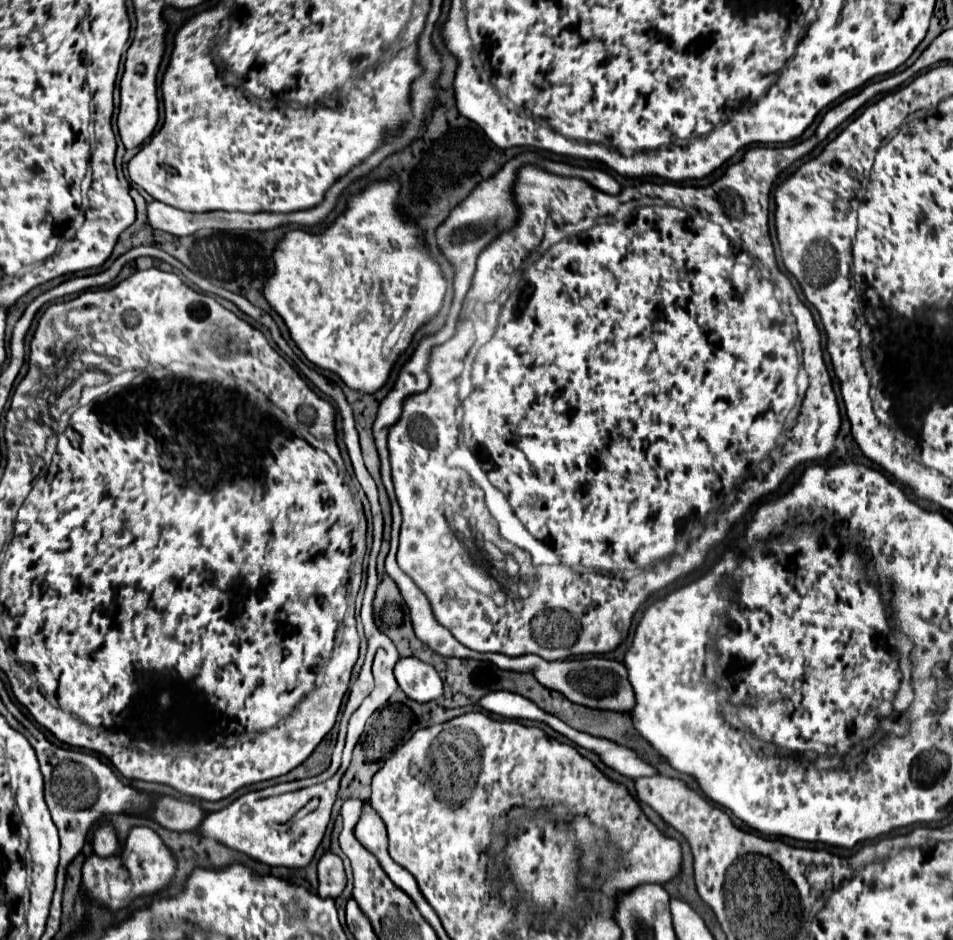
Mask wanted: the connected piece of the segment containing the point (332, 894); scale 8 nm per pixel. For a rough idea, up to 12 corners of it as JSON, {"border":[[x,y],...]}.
{"border":[[319,860],[319,896],[337,898],[345,888],[343,860]]}

